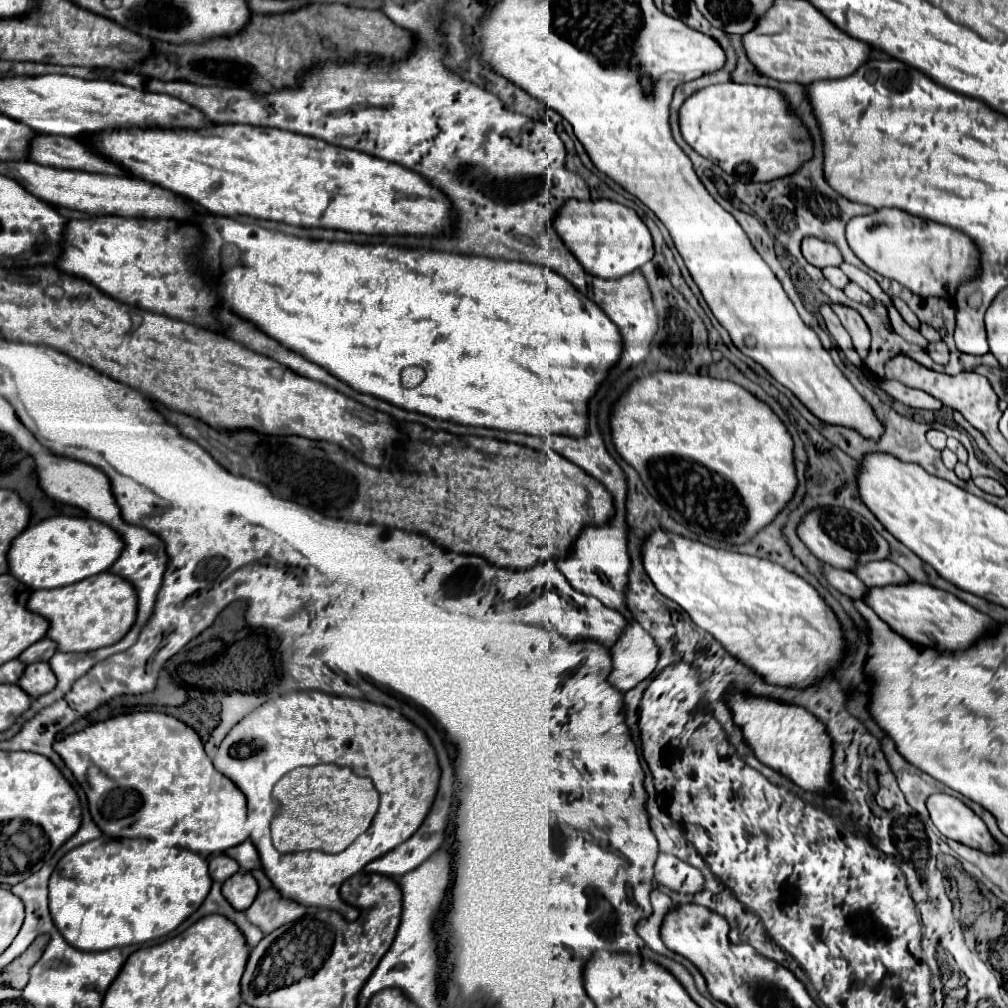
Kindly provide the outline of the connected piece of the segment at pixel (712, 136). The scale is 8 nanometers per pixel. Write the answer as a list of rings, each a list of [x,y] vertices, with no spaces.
[[[728,82],[698,90],[680,108],[680,130],[684,140],[700,156],[716,162],[726,174],[732,174],[740,182],[770,182],[784,178],[798,172],[804,162],[812,160],[812,150],[800,150],[798,142],[800,134],[806,132],[806,126],[796,114],[792,114],[792,108],[784,94],[766,86]]]

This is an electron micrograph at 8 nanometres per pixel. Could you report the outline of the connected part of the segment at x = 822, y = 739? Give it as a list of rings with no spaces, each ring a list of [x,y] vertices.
[[[730,692],[728,704],[732,708],[736,726],[742,728],[746,742],[752,746],[760,762],[784,774],[804,790],[812,792],[834,790],[834,784],[830,782],[832,772],[830,738],[814,714],[808,714],[808,710],[800,710],[800,706],[780,706],[780,702],[748,696],[744,692]]]

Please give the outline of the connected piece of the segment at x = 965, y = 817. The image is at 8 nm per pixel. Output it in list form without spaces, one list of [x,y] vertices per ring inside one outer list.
[[[934,794],[926,802],[930,820],[950,840],[970,846],[984,854],[998,854],[1002,848],[988,832],[986,824],[958,798],[948,794]]]

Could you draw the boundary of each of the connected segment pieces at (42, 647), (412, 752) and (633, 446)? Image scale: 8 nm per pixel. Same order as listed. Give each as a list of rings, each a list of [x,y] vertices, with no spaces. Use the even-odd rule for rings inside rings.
[[[42,638],[40,642],[32,644],[32,648],[26,648],[20,654],[20,660],[26,664],[32,662],[48,662],[52,658],[52,654],[56,654],[56,644],[50,638]]]
[[[300,690],[266,700],[226,734],[216,750],[214,766],[228,776],[248,800],[250,840],[272,884],[286,898],[296,898],[296,902],[304,906],[334,908],[348,920],[358,918],[358,908],[350,908],[340,900],[338,890],[342,882],[418,830],[434,802],[440,780],[438,758],[428,736],[398,710],[368,700],[332,696],[320,690]],[[240,742],[248,746],[254,744],[260,752],[254,750],[250,758],[232,758],[232,748]],[[316,764],[346,766],[356,774],[368,776],[380,794],[380,808],[372,826],[360,834],[348,850],[340,854],[296,852],[284,856],[270,840],[270,820],[276,810],[270,796],[272,786],[292,768]]]
[[[654,372],[650,376],[644,376],[636,380],[630,390],[622,396],[622,400],[616,404],[614,414],[610,418],[610,428],[612,428],[612,438],[614,446],[620,452],[620,456],[636,468],[640,474],[642,482],[646,484],[648,492],[664,504],[664,508],[670,512],[670,516],[686,526],[690,532],[698,536],[708,536],[712,540],[726,540],[730,546],[732,544],[746,544],[752,540],[762,528],[766,528],[774,518],[784,510],[784,506],[792,500],[796,488],[798,488],[798,478],[796,478],[796,466],[794,466],[794,442],[784,426],[784,422],[778,418],[778,414],[760,398],[744,390],[742,386],[730,382],[730,380],[716,380],[710,376],[700,376],[700,374],[676,374],[676,372]]]

